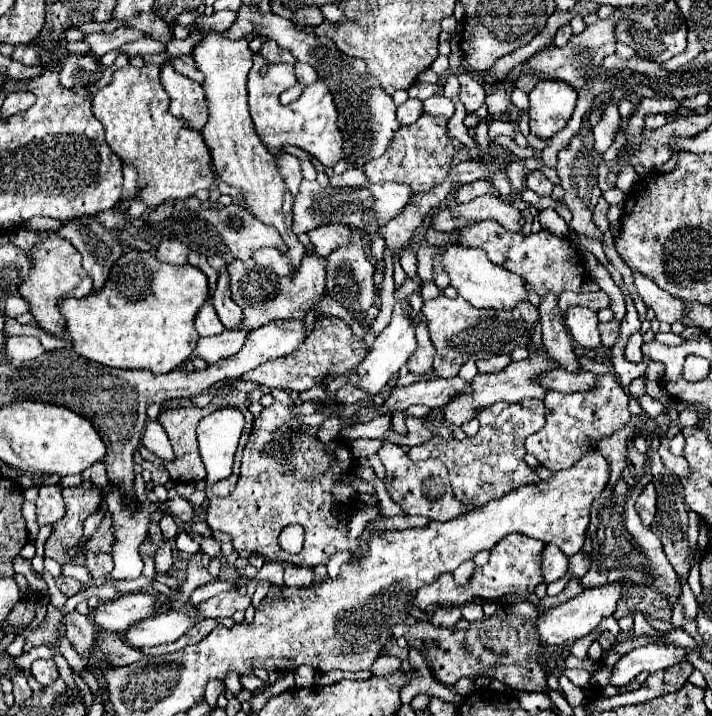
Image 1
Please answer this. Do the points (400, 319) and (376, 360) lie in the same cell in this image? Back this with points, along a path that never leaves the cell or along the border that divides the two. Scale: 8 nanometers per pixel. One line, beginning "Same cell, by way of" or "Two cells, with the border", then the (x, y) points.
Same cell, by way of (391, 341)

